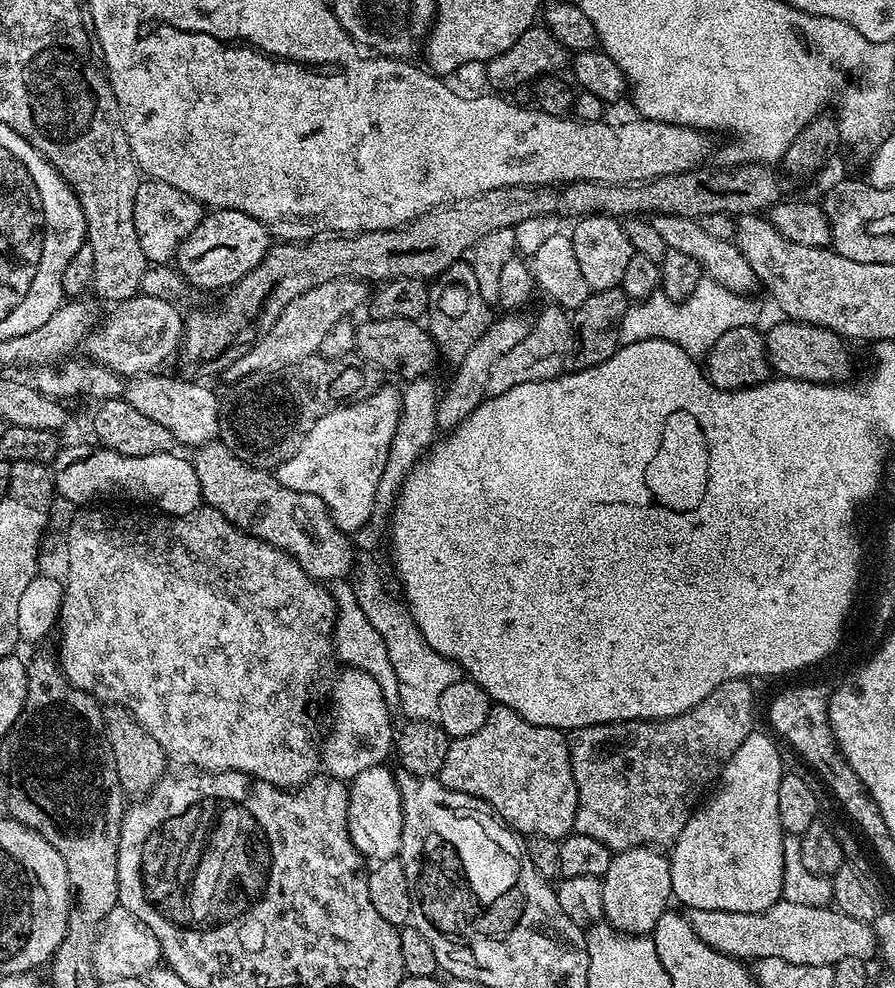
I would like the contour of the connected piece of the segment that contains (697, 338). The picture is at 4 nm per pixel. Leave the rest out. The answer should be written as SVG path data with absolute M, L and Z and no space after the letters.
M705 276L701 277L689 298L684 300L672 300L664 292L657 290L629 303L626 314L620 320L620 344L632 345L634 342L648 340L668 341L686 350L693 358L703 357L727 330L758 324L760 306L752 298L745 293L727 290Z

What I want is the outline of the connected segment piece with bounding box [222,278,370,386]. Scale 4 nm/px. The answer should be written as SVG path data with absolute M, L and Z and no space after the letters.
M338 278L334 282L322 282L322 286L314 286L314 290L306 290L306 294L298 294L286 310L270 326L267 332L257 339L256 343L242 354L231 366L222 373L225 385L237 384L239 380L245 380L255 372L273 372L276 368L297 364L308 356L317 355L322 346L322 338L330 334L338 322L349 319L360 307L367 305L370 300L369 285L362 280L351 280L350 278Z

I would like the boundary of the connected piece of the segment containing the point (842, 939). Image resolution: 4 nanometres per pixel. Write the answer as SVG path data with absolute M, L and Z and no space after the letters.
M781 898L765 912L690 908L686 919L706 946L741 962L782 958L782 962L802 966L840 966L845 962L864 962L860 960L868 960L872 955L875 957L878 952L873 925L850 918L832 906L815 908Z

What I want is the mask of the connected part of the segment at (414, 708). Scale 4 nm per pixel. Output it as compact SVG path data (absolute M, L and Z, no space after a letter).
M360 546L355 549L350 577L354 598L357 599L358 606L369 618L374 629L378 630L385 639L389 660L394 666L398 682L399 711L404 711L403 715L409 720L436 722L438 721L438 702L447 688L454 686L454 682L461 679L462 669L459 664L438 654L438 650L429 646L426 638L422 638L422 630L418 630L407 607L399 599L396 601L388 596L388 590L380 574L380 566L376 562L376 555L377 553L371 548Z

